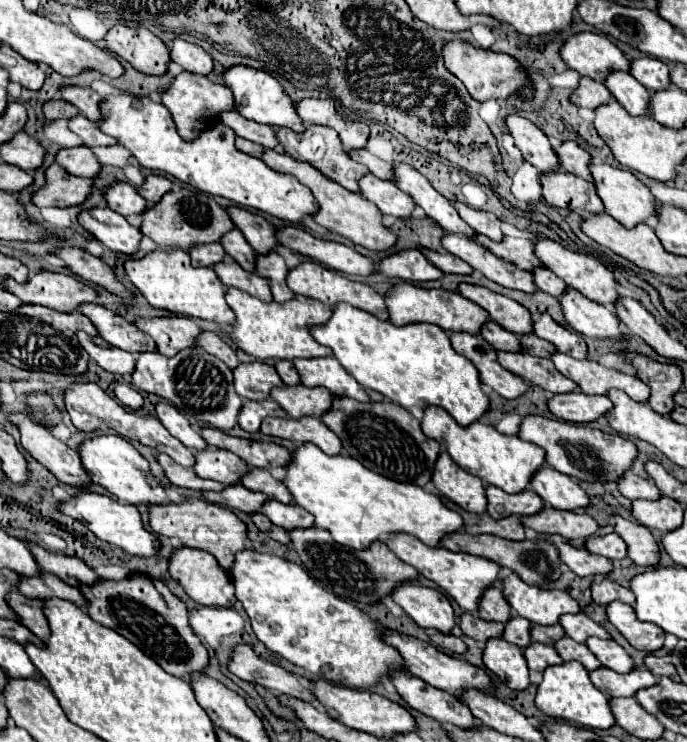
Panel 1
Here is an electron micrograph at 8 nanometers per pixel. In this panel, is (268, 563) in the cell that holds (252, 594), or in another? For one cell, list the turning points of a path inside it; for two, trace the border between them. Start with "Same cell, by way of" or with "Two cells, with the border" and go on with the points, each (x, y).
Same cell, by way of (256, 592), (259, 576)

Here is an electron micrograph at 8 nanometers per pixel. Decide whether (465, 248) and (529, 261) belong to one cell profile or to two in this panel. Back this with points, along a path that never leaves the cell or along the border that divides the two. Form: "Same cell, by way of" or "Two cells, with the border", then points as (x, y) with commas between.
Two cells, with the border (474, 239), (476, 242), (491, 249), (496, 256), (512, 261), (512, 264), (515, 264), (518, 268), (532, 273)

